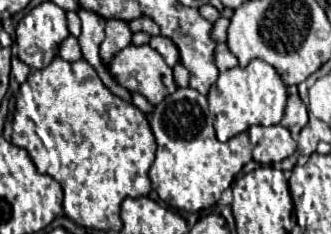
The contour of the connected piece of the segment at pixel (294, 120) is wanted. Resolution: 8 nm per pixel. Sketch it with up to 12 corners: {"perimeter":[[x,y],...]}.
{"perimeter":[[289,95],[281,125],[297,139],[307,125],[305,103]]}

